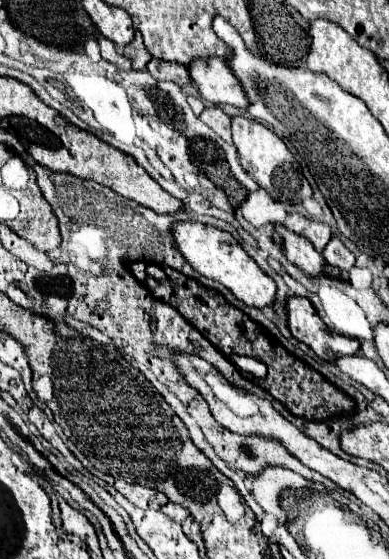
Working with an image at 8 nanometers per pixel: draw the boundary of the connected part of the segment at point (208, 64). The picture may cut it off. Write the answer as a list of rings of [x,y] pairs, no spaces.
[[[209,58],[199,60],[189,66],[189,74],[193,78],[193,84],[199,88],[201,96],[211,104],[231,104],[241,110],[249,108],[247,94],[237,80],[235,74],[231,74],[231,66],[223,62],[221,58]]]

